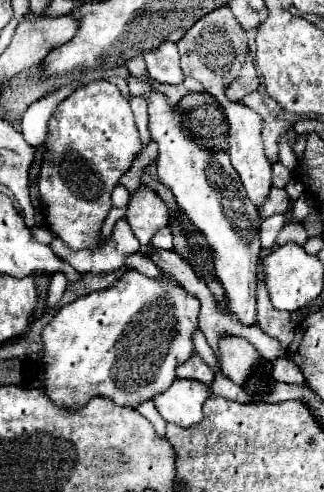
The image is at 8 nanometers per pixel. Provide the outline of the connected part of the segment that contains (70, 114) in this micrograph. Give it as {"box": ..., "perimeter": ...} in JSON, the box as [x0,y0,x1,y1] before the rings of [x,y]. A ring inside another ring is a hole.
{"box":[38,81,142,249],"perimeter":[[[92,81],[76,89],[68,99],[64,99],[56,107],[54,115],[50,117],[48,137],[44,147],[46,147],[46,155],[38,179],[38,191],[42,197],[42,207],[46,213],[48,227],[70,249],[93,248],[98,241],[102,221],[108,209],[112,207],[112,199],[110,199],[112,189],[118,185],[120,175],[128,171],[128,167],[132,165],[134,157],[142,147],[128,99],[124,99],[120,89],[110,81]]]}

